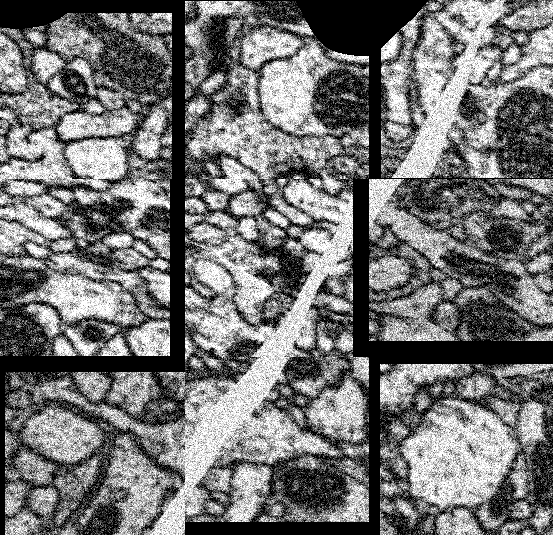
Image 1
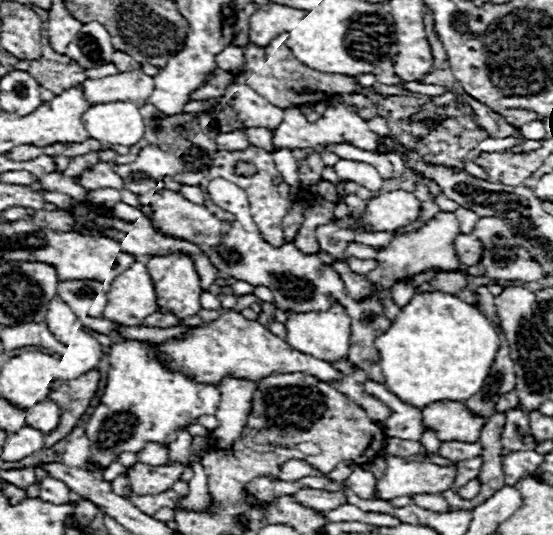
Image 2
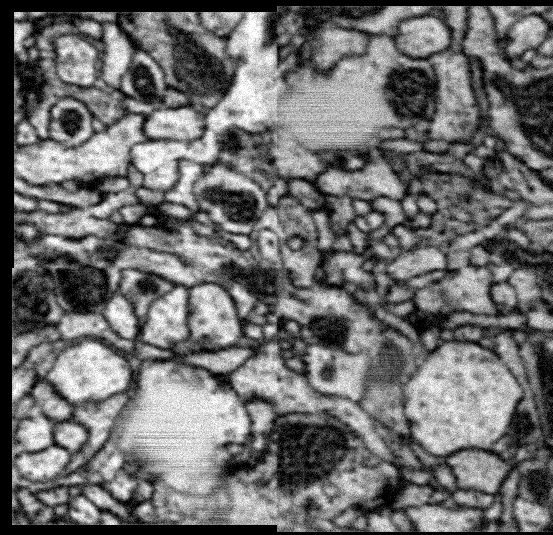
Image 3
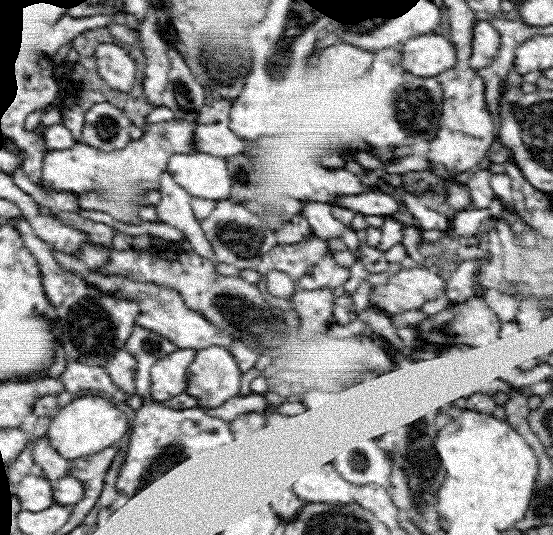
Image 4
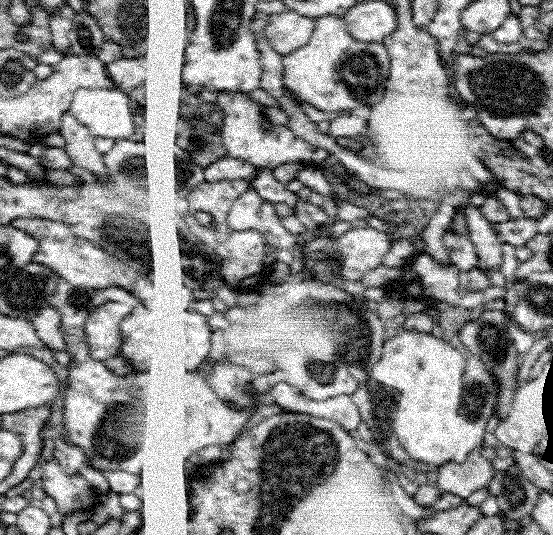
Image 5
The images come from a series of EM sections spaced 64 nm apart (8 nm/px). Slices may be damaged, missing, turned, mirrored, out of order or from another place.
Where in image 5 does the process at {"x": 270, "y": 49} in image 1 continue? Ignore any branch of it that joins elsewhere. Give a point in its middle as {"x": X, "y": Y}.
{"x": 287, "y": 32}

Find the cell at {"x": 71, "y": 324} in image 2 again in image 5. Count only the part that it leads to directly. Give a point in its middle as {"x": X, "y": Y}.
{"x": 48, "y": 323}

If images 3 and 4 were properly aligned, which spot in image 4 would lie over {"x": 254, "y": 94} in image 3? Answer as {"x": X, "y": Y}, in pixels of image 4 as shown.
{"x": 276, "y": 85}

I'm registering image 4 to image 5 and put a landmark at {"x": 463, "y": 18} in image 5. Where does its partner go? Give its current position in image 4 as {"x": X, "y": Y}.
{"x": 520, "y": 57}

